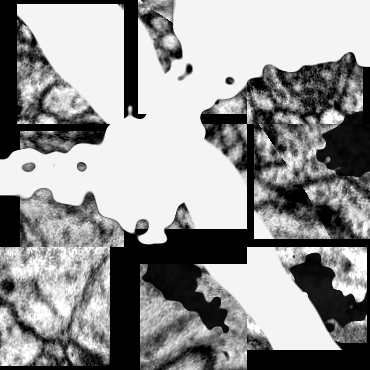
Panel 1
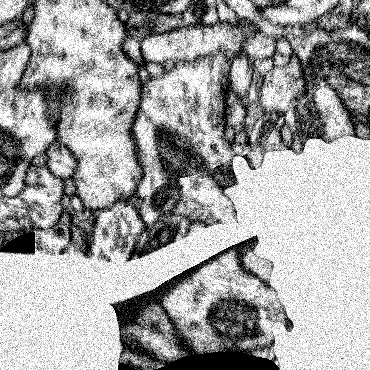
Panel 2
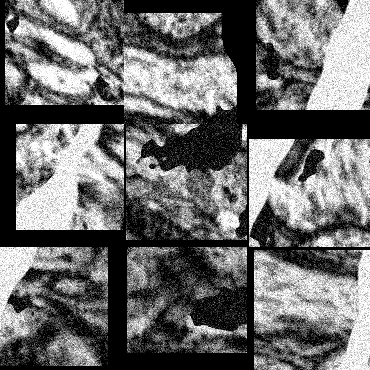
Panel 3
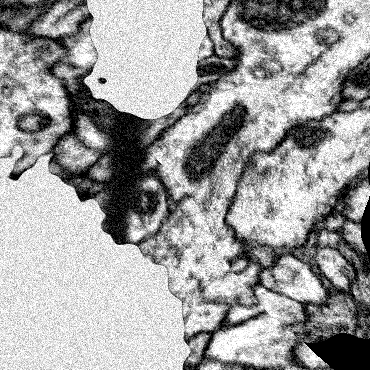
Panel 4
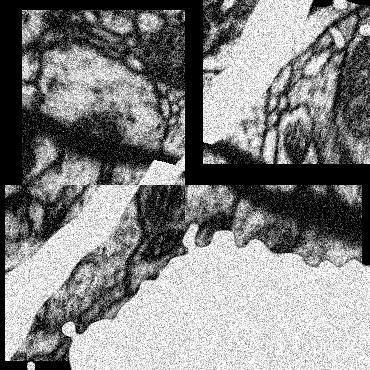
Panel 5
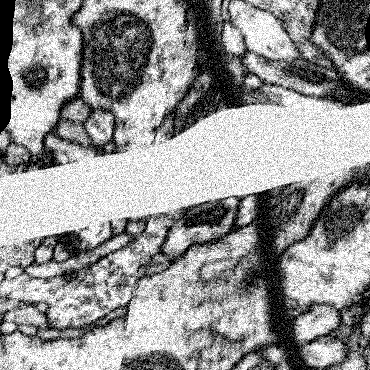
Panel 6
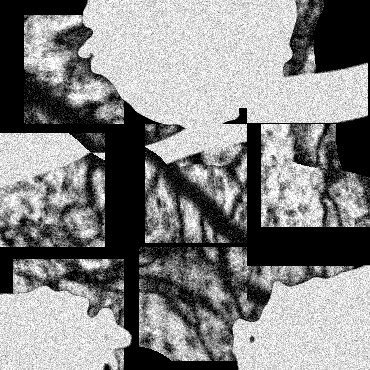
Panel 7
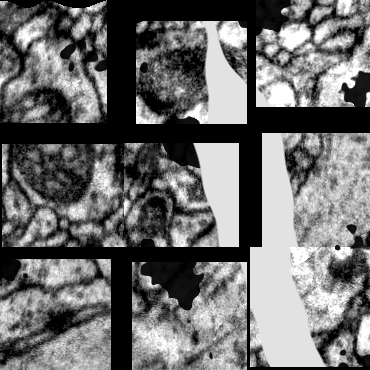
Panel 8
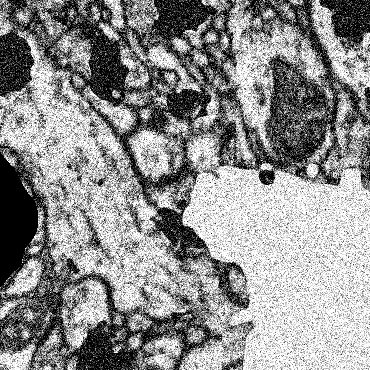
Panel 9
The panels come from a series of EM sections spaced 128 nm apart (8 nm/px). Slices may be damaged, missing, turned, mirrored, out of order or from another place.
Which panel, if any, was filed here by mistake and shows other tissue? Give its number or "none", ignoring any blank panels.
3

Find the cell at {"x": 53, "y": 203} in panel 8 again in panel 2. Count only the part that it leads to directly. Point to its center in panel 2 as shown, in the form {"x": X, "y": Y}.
{"x": 77, "y": 39}

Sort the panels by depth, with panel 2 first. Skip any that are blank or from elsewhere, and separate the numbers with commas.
2, 5, 6, 4, 8, 1, 9, 7

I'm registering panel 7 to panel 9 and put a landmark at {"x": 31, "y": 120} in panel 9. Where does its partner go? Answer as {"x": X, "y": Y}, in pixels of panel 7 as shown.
{"x": 293, "y": 135}

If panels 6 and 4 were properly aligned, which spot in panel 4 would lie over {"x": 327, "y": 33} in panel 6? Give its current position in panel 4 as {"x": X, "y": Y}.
{"x": 237, "y": 21}

